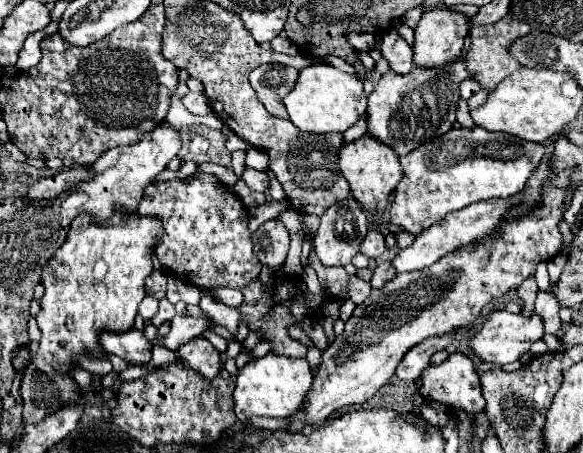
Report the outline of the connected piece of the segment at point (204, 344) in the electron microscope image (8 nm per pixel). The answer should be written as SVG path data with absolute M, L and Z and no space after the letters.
M196 336L190 342L186 342L184 346L180 346L178 348L178 356L192 370L196 370L200 376L204 376L208 380L212 380L214 376L218 376L220 352L204 336Z

